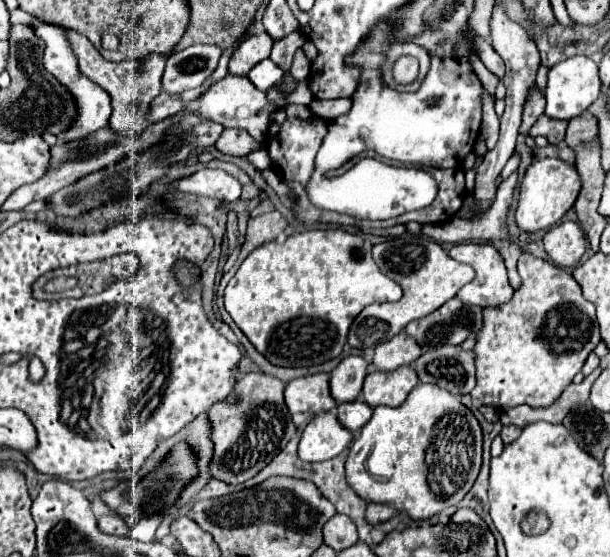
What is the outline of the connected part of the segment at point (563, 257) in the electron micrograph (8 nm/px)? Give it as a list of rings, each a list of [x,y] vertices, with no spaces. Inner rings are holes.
[[[561,222],[551,228],[545,238],[545,252],[553,260],[553,264],[561,268],[573,268],[579,264],[583,252],[587,250],[587,240],[579,224],[575,222]]]

